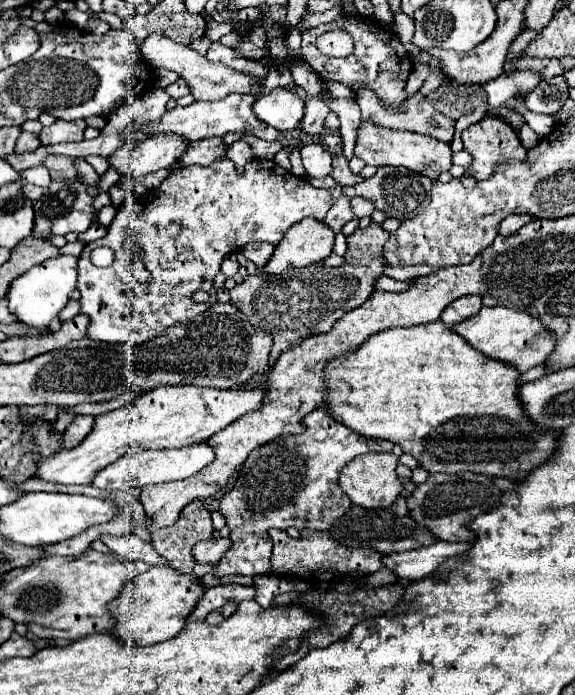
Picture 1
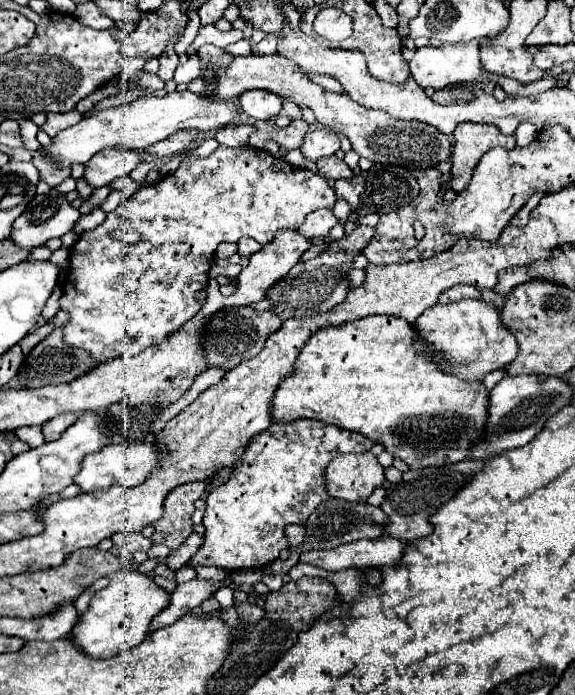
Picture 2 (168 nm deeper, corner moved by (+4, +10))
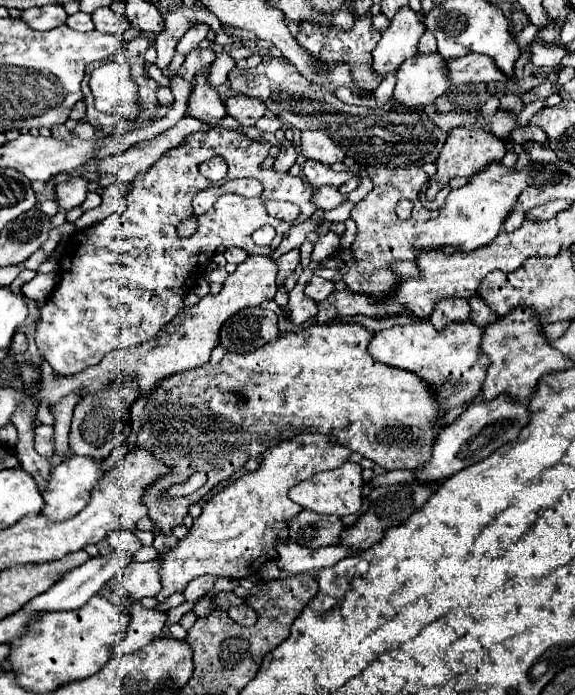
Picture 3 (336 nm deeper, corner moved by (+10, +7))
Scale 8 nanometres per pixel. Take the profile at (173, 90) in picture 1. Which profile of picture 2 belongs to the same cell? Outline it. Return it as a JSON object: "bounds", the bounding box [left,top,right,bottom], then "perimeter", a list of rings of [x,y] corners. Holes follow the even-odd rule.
{"bounds":[174,52,201,84],"perimeter":[[[194,52],[188,58],[188,62],[184,62],[184,64],[178,64],[178,68],[176,68],[176,74],[174,74],[174,80],[180,84],[180,82],[184,82],[184,84],[190,84],[194,78],[198,78],[200,76],[201,62],[198,54]]]}

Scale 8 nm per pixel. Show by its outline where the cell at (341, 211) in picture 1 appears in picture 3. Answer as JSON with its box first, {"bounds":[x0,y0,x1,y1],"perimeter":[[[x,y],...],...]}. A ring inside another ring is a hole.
{"bounds":[270,219,320,259],"perimeter":[[[306,219],[304,223],[296,223],[296,225],[292,225],[292,227],[290,227],[290,231],[284,235],[282,243],[272,251],[272,255],[270,255],[270,257],[272,257],[272,259],[278,259],[280,255],[288,253],[290,249],[300,247],[300,245],[306,241],[308,233],[316,231],[318,227],[320,227],[320,223],[318,223],[318,221],[314,221],[314,219]]]}

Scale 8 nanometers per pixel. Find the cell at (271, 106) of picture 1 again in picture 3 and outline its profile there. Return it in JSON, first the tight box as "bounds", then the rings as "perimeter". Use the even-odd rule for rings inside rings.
{"bounds":[226,95,266,127],"perimeter":[[[236,95],[236,97],[226,99],[226,111],[228,111],[228,115],[234,117],[242,127],[250,127],[250,125],[254,125],[260,117],[264,117],[266,107],[264,107],[264,103],[260,103],[260,99]]]}

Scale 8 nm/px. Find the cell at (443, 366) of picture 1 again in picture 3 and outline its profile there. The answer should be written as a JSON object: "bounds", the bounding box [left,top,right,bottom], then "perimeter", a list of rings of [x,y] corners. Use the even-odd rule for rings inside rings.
{"bounds":[128,321,446,535],"perimeter":[[[336,321],[336,323],[324,323],[324,325],[310,325],[310,327],[306,327],[306,329],[298,331],[298,333],[284,333],[284,335],[280,335],[278,339],[274,339],[272,343],[268,343],[268,345],[256,349],[254,353],[244,353],[244,355],[226,353],[224,359],[222,359],[218,365],[206,363],[206,365],[202,365],[202,367],[188,369],[188,371],[182,371],[182,373],[172,375],[172,377],[168,377],[168,379],[162,379],[162,381],[158,383],[158,389],[156,389],[152,395],[148,395],[148,397],[140,395],[140,397],[136,399],[136,403],[132,405],[132,413],[130,413],[130,415],[132,415],[132,433],[130,433],[128,441],[130,441],[134,447],[144,447],[144,449],[148,449],[148,451],[154,453],[156,457],[160,457],[162,463],[166,463],[166,465],[172,467],[172,475],[166,475],[166,477],[158,479],[154,485],[148,487],[148,491],[146,491],[146,495],[144,495],[144,505],[148,505],[148,517],[152,519],[152,523],[158,525],[158,529],[160,529],[164,535],[168,535],[176,525],[182,525],[184,517],[188,515],[188,507],[190,507],[192,503],[196,503],[200,497],[204,497],[214,485],[218,485],[220,481],[226,481],[230,475],[234,475],[234,473],[246,463],[248,457],[260,459],[260,455],[262,455],[264,449],[268,449],[270,445],[276,445],[276,441],[280,441],[280,439],[290,439],[290,437],[294,437],[296,433],[306,433],[306,431],[310,431],[310,433],[326,433],[326,435],[332,435],[334,439],[338,439],[338,443],[348,445],[352,451],[364,455],[366,459],[372,459],[374,463],[378,463],[380,467],[384,467],[384,469],[388,469],[388,471],[394,471],[394,469],[416,469],[416,467],[422,467],[424,463],[428,463],[428,461],[430,461],[430,447],[432,447],[432,443],[436,441],[438,431],[442,429],[442,425],[438,423],[438,419],[442,419],[446,411],[444,411],[442,407],[438,407],[438,403],[436,403],[436,391],[432,391],[432,387],[428,387],[428,383],[424,385],[424,379],[420,379],[418,375],[412,375],[412,373],[408,373],[408,371],[404,371],[404,369],[396,369],[396,367],[388,367],[388,365],[384,365],[384,363],[376,363],[372,357],[368,357],[368,343],[372,341],[372,337],[374,337],[374,333],[372,333],[370,329],[366,329],[364,325],[360,325],[360,323]],[[234,395],[242,395],[242,397],[246,399],[246,405],[244,405],[242,409],[238,409],[238,407],[234,405]],[[196,471],[204,471],[204,473],[208,475],[208,481],[206,481],[204,487],[200,487],[196,493],[186,495],[186,497],[168,497],[168,499],[162,497],[164,491],[168,491],[168,489],[170,489],[172,485],[176,485],[176,483],[186,481],[186,479],[188,479],[190,475],[194,475]]]}

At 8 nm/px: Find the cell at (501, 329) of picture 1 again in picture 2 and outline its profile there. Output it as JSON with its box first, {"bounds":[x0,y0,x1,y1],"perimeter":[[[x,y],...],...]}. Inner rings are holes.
{"bounds":[414,300,518,380],"perimeter":[[[460,300],[452,304],[436,304],[418,316],[414,326],[414,342],[418,354],[428,354],[438,362],[442,372],[462,380],[482,380],[484,374],[510,364],[518,352],[518,344],[500,322],[500,312],[482,300]]]}

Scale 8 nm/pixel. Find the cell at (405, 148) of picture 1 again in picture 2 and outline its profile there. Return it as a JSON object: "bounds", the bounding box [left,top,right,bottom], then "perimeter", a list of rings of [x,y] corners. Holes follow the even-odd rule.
{"bounds":[210,54,450,170],"perimeter":[[[280,54],[236,56],[234,62],[224,72],[220,68],[212,68],[210,72],[216,80],[216,96],[220,100],[230,100],[230,98],[240,96],[246,90],[256,90],[256,88],[288,98],[300,110],[310,108],[320,126],[342,132],[352,142],[354,152],[358,152],[358,156],[364,156],[372,162],[396,164],[408,170],[416,170],[416,168],[430,168],[430,166],[436,166],[438,162],[450,160],[450,136],[442,134],[434,126],[428,126],[422,122],[402,122],[382,110],[370,110],[350,100],[350,96],[346,94],[324,90],[320,84],[314,84],[292,60]]]}

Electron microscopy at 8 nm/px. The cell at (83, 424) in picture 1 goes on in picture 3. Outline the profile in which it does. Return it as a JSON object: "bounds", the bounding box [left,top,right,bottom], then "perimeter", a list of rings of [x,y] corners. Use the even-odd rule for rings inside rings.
{"bounds":[34,425,54,455],"perimeter":[[[38,425],[36,429],[36,437],[34,437],[34,447],[40,455],[52,455],[52,433],[54,433],[54,425]]]}

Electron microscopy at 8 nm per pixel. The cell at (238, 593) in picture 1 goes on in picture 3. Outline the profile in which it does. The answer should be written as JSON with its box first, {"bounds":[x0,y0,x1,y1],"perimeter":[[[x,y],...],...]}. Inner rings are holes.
{"bounds":[114,601,166,655],"perimeter":[[[136,601],[130,609],[130,625],[128,631],[124,633],[124,639],[120,639],[114,647],[114,655],[126,655],[142,649],[156,637],[160,637],[164,625],[166,625],[166,611],[158,609],[144,609],[140,601]]]}

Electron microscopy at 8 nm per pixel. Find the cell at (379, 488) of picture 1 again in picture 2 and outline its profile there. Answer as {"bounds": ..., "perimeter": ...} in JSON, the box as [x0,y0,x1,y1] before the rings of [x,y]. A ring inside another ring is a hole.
{"bounds":[326,452,384,502],"perimeter":[[[370,452],[362,456],[340,454],[326,468],[326,492],[330,498],[338,498],[346,502],[366,502],[368,496],[374,492],[374,488],[382,486],[382,482],[384,482],[384,468]]]}

